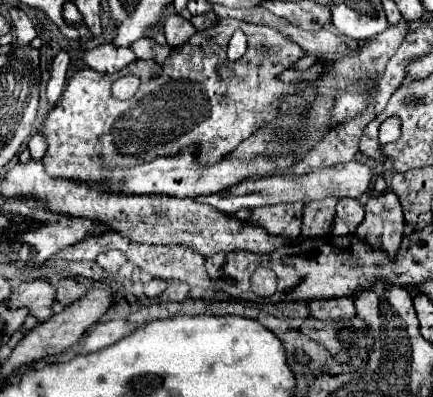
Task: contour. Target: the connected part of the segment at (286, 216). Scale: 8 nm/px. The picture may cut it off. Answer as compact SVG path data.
M278 203L252 211L252 223L264 227L272 235L298 239L302 227L302 203Z

